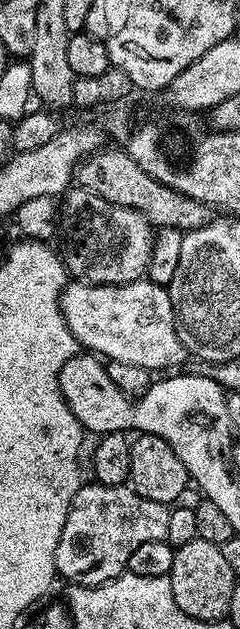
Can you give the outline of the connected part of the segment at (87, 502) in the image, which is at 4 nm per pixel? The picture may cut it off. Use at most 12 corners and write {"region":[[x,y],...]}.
{"region":[[83,484],[55,548],[60,577],[102,586],[167,536],[170,507]]}

